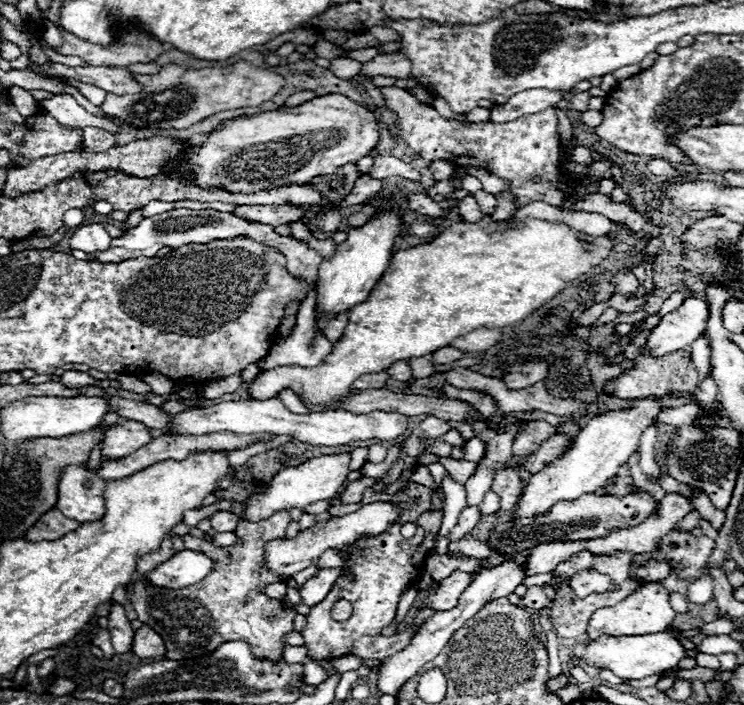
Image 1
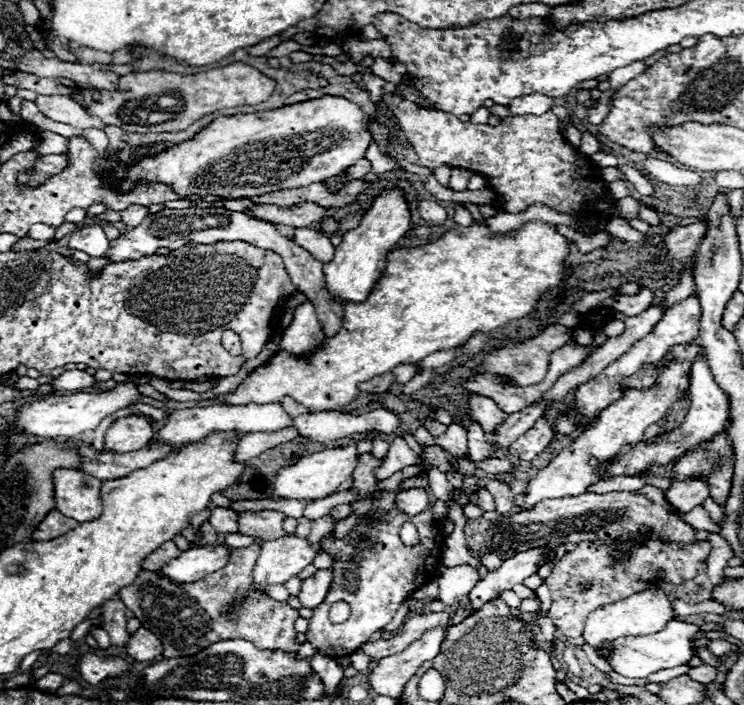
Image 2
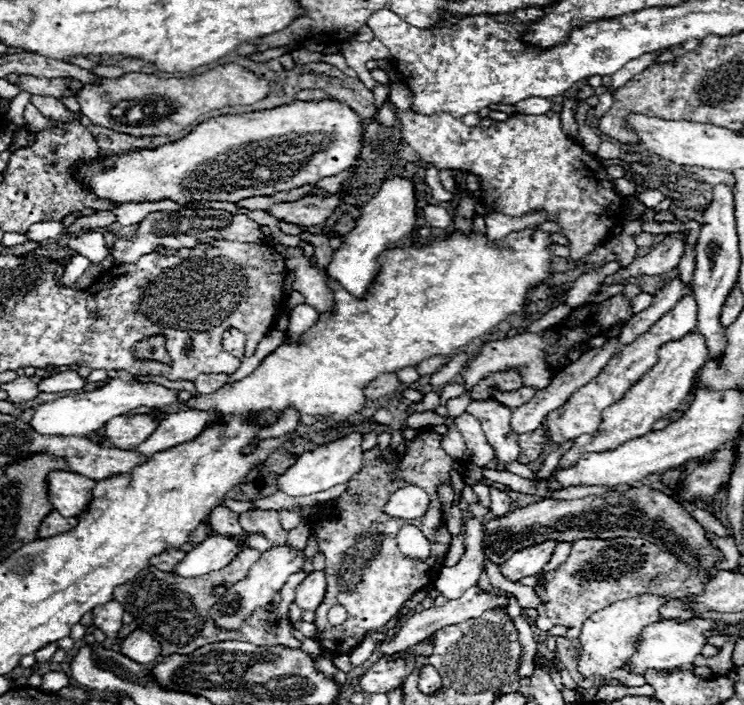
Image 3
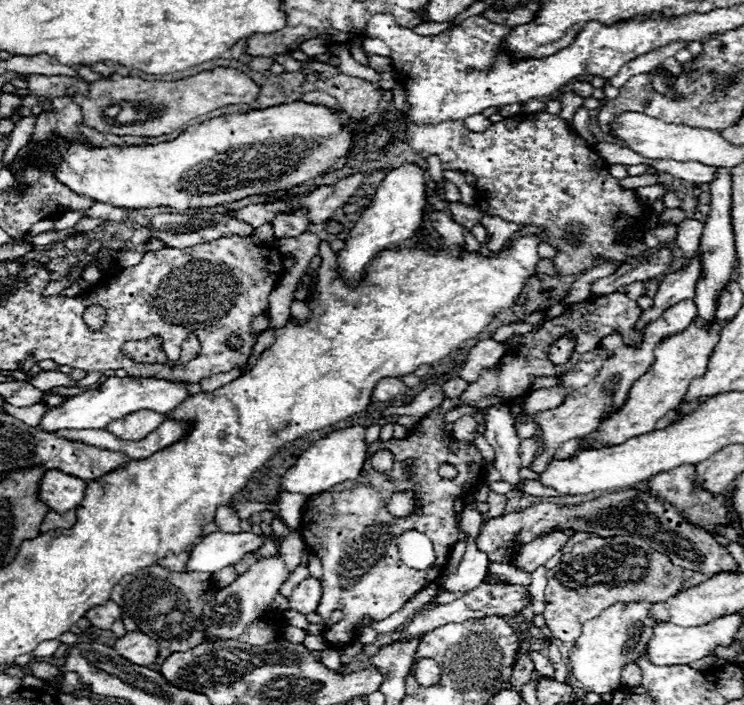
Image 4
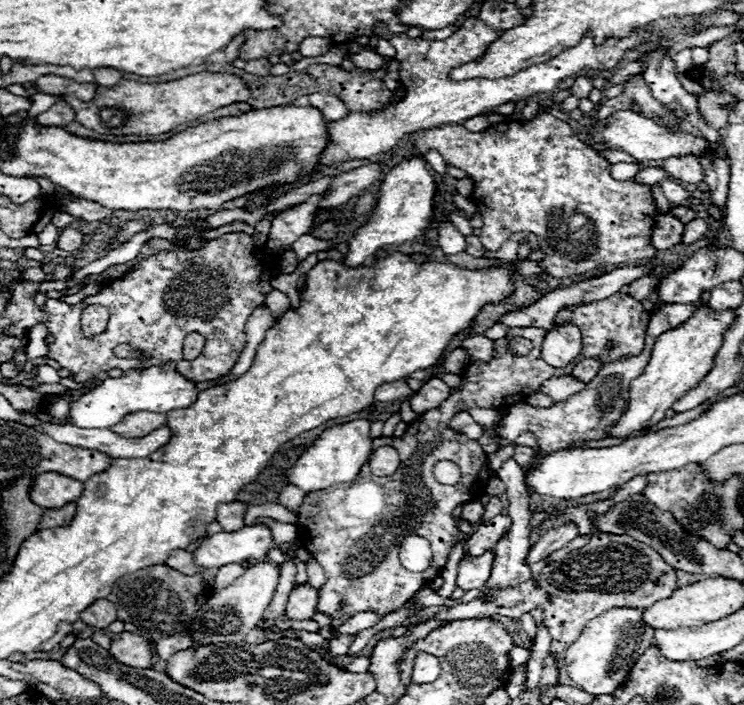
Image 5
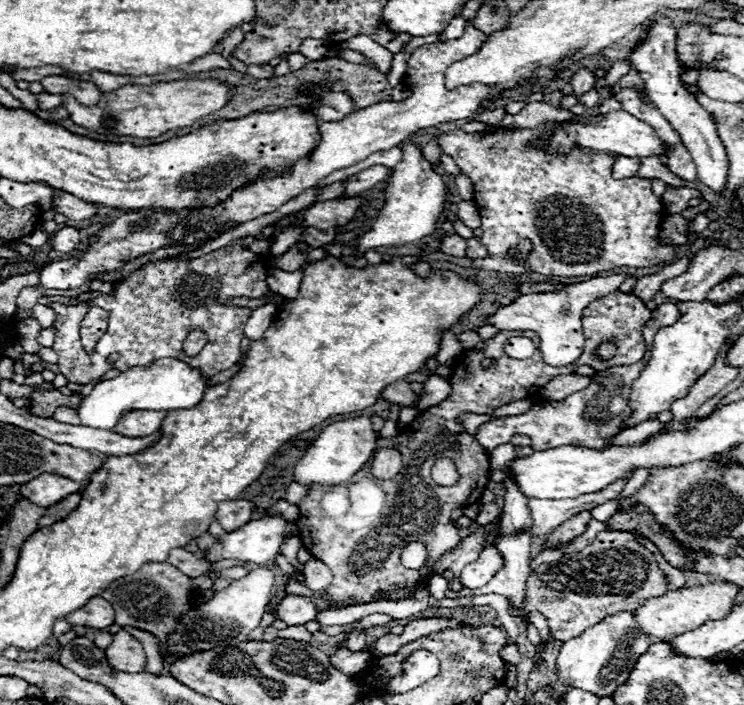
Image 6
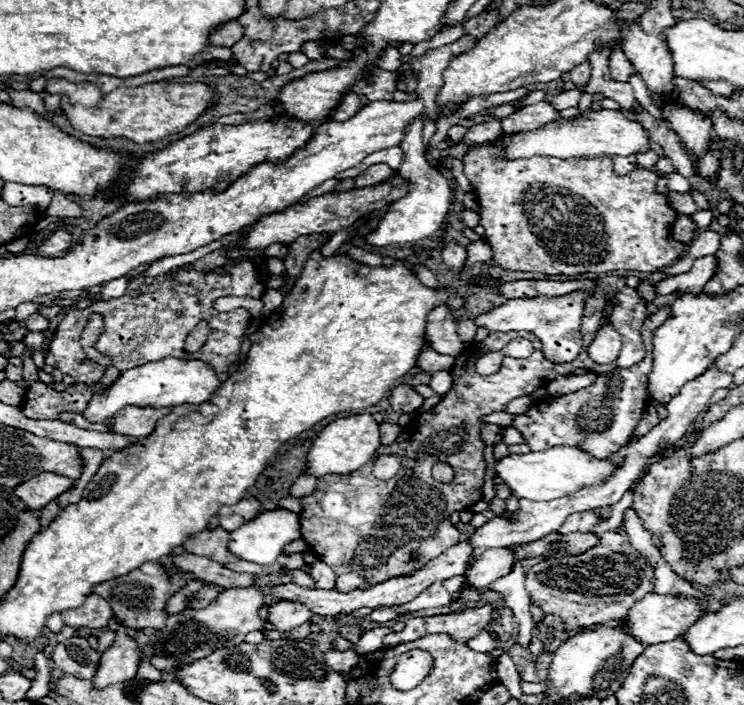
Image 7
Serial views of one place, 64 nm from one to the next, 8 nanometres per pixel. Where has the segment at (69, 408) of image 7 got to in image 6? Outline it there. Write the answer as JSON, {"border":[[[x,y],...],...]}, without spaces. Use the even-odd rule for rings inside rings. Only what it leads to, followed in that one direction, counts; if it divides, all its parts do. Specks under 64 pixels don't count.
{"border":[[[34,390],[30,394],[30,408],[28,412],[32,416],[40,416],[40,418],[52,418],[58,406],[68,406],[68,408],[78,408],[80,400],[84,396],[80,392],[74,392],[70,396],[58,392],[58,390]]]}

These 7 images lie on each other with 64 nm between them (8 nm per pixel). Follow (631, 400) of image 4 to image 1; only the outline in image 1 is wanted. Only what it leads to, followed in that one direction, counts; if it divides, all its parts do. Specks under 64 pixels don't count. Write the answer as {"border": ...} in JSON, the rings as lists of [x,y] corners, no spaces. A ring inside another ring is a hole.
{"border":[[[658,396],[634,398],[630,406],[594,416],[574,438],[572,448],[568,448],[558,460],[554,460],[550,466],[528,480],[518,502],[516,518],[548,512],[552,508],[552,502],[558,500],[576,500],[582,494],[594,494],[606,480],[610,480],[618,472],[618,466],[626,464],[628,458],[638,450],[644,428],[654,424],[656,416],[662,410],[658,400]]]}

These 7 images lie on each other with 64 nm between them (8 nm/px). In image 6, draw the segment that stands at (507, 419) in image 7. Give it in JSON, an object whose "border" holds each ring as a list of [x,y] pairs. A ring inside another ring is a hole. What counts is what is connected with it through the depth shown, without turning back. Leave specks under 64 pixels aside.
{"border":[[[470,413],[461,414],[456,419],[456,421],[459,424],[462,424],[462,426],[464,426],[465,431],[472,435],[477,434],[477,430],[481,424],[491,420],[492,417],[490,415],[486,415],[486,414],[478,415],[478,414],[470,414]]]}

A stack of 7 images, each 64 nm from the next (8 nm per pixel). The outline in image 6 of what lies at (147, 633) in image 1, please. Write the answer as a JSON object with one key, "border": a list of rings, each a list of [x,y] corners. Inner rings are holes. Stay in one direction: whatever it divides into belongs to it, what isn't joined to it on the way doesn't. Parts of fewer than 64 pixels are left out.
{"border":[[[126,630],[114,634],[114,642],[106,648],[106,662],[114,672],[140,672],[146,664],[142,644]]]}

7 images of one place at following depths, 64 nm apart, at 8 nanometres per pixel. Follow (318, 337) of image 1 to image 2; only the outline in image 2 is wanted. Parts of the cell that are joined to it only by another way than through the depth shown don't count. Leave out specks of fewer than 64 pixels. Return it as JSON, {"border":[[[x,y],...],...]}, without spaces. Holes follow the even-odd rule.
{"border":[[[306,300],[304,304],[300,304],[294,310],[292,324],[282,334],[280,350],[304,354],[304,352],[310,352],[322,340],[324,340],[324,336],[320,332],[320,324],[318,324],[314,306],[310,300]]]}

